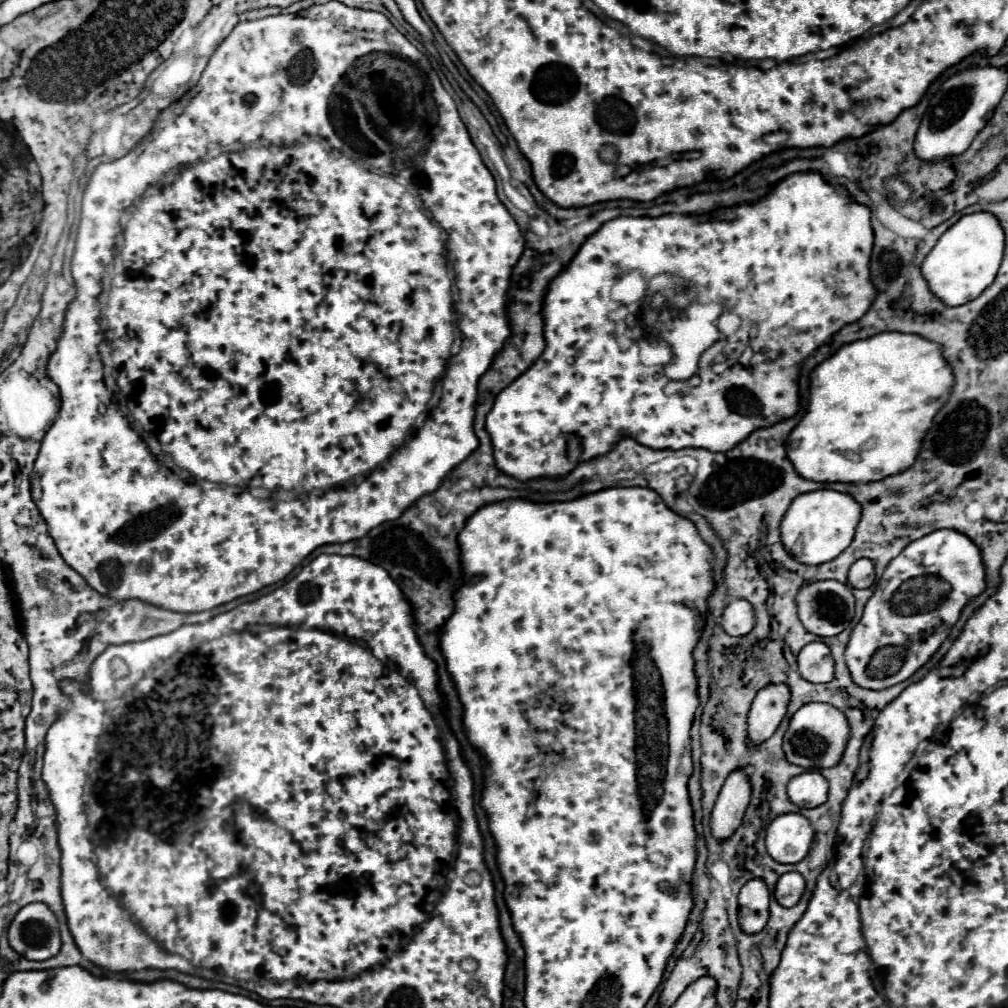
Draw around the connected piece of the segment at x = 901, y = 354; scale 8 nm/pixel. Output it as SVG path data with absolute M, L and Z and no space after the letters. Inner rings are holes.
M881 332L877 336L871 336L867 340L857 340L853 344L845 344L841 346L831 358L827 358L823 364L819 364L813 372L811 372L811 396L809 396L809 408L807 414L803 416L803 420L799 422L799 426L795 426L795 430L791 432L789 440L787 440L787 456L789 460L793 460L793 466L797 468L797 472L801 476L805 476L807 480L817 480L817 482L877 482L883 480L887 476L899 474L907 468L911 468L923 448L923 440L925 434L929 432L929 428L933 426L933 418L935 414L945 406L945 402L949 400L951 388L953 388L955 376L953 376L953 368L947 362L947 358L943 356L943 346L937 342L931 342L927 338L921 338L917 334L903 334L903 332Z

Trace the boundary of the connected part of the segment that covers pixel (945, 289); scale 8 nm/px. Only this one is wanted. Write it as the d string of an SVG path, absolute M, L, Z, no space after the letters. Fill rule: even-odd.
M965 214L937 240L937 244L921 264L921 270L925 280L929 282L931 292L937 298L941 298L947 306L961 306L975 300L987 286L993 284L1003 260L1003 250L1005 232L995 214Z

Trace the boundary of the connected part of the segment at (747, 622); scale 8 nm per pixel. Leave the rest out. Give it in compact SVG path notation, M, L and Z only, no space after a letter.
M733 600L723 612L723 628L729 636L747 636L757 624L755 608L747 600Z

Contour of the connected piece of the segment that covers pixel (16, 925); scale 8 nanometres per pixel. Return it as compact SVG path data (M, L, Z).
M43 902L23 906L9 926L9 944L29 960L53 958L61 948L59 924L53 910Z

